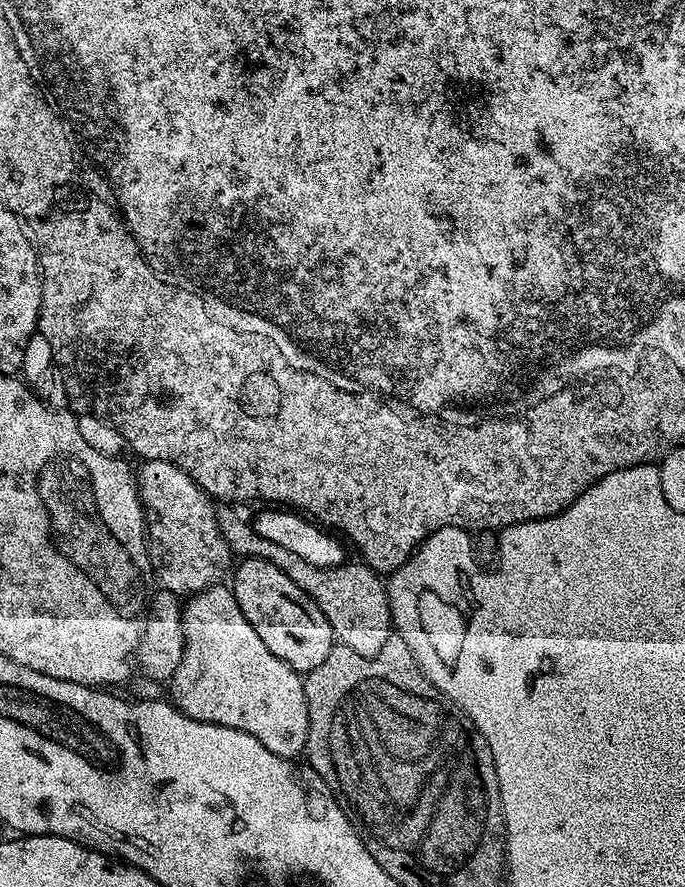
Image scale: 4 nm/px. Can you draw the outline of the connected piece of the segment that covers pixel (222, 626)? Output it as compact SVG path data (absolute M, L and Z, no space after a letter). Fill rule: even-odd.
M217 586L195 593L183 605L185 647L184 661L175 674L174 703L191 720L221 724L242 730L270 750L285 758L296 758L308 747L308 698L304 693L301 673L295 672L285 660L270 654L266 642L258 638L258 630L242 614L231 587Z

